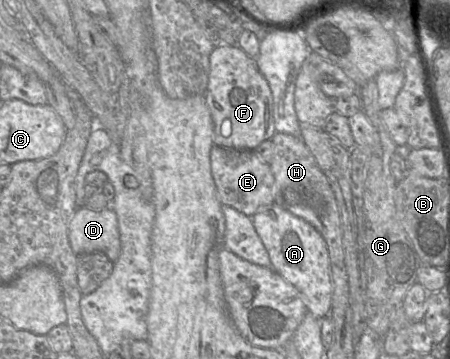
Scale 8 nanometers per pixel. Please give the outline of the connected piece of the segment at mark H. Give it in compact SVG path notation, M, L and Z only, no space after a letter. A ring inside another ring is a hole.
M276 132L270 139L275 147L275 154L271 160L270 168L275 178L273 193L274 203L281 206L290 213L296 215L311 224L324 238L329 252L331 280L333 285L332 302L334 295L340 295L340 289L349 285L348 274L345 266L345 252L343 247L343 229L341 214L336 201L335 194L330 182L324 172L318 166L314 156L301 140L300 137Z

